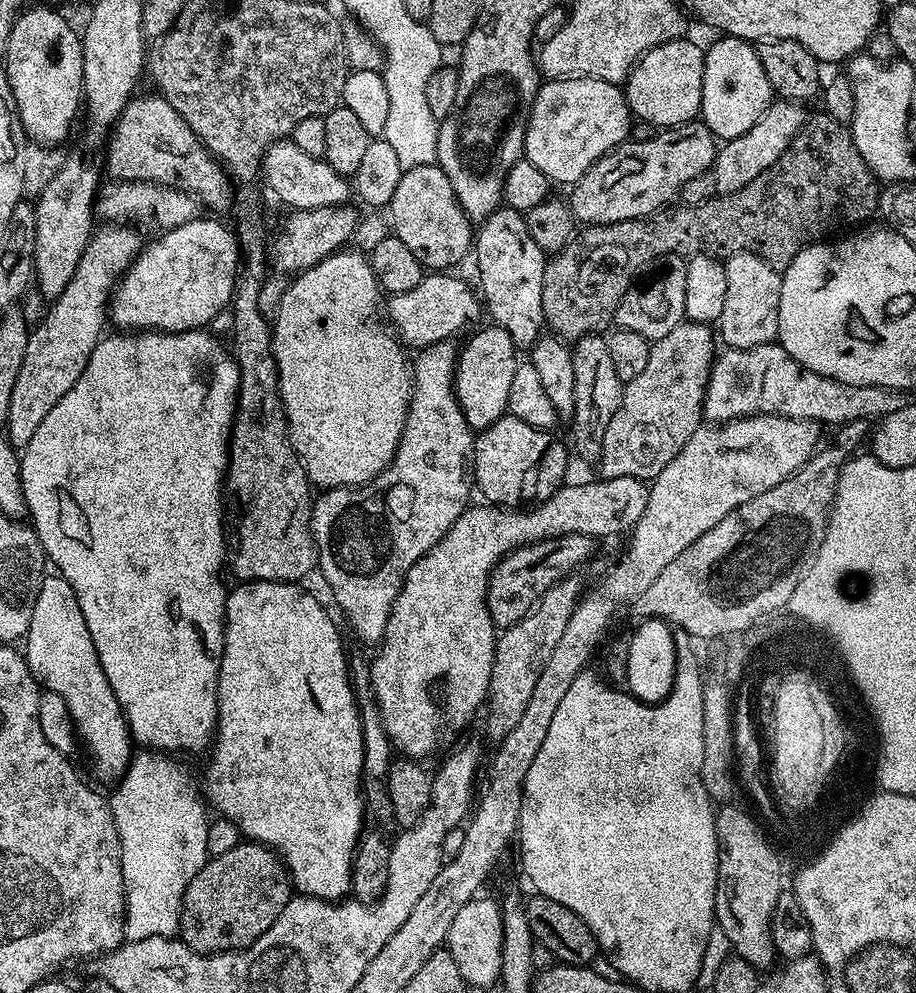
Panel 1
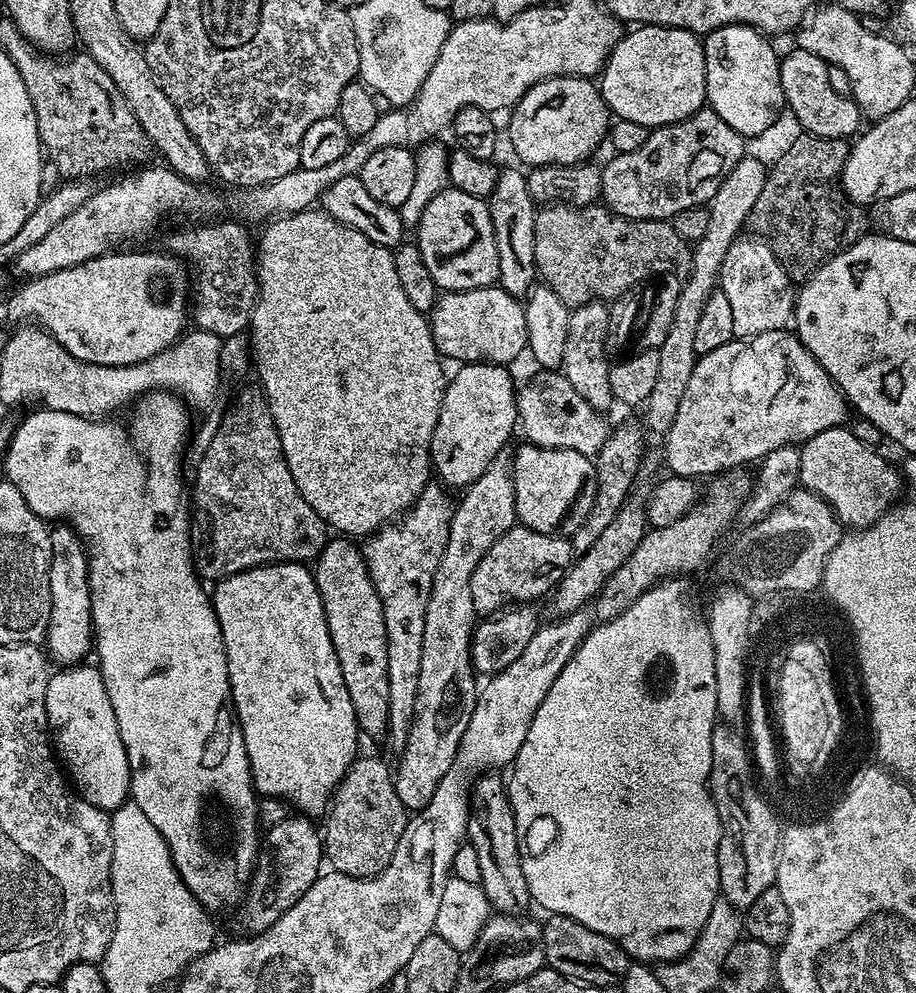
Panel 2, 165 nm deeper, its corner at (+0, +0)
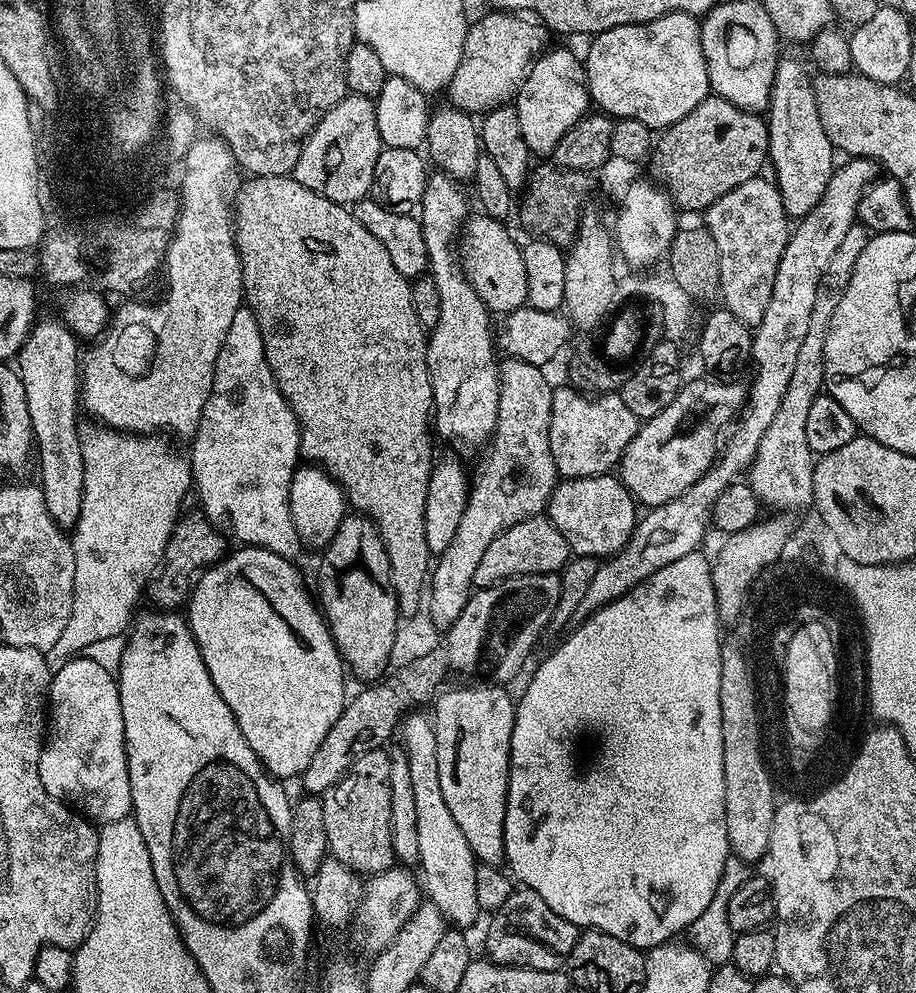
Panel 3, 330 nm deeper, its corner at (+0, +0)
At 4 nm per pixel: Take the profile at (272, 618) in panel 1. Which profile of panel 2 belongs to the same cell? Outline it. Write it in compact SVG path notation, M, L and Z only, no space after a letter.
M262 564L258 568L247 568L245 572L227 576L225 580L219 581L211 589L210 595L222 630L228 663L228 681L232 691L232 706L236 719L240 722L242 738L252 771L252 784L261 797L279 797L291 805L297 813L309 818L320 818L327 813L332 793L339 786L340 779L348 773L348 768L352 765L353 760L357 759L358 729L354 702L350 702L350 694L346 694L346 682L342 682L342 666L338 666L338 654L334 654L334 642L330 642L330 630L326 626L326 614L322 606L322 598L318 594L316 577L309 569L308 572L306 569L304 564Z

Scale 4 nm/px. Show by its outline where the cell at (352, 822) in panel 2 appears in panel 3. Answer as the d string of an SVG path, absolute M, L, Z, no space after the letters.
M373 748L362 754L336 784L322 795L322 815L326 821L326 838L331 859L342 862L357 874L375 874L393 867L396 851L390 830L390 758L384 748Z

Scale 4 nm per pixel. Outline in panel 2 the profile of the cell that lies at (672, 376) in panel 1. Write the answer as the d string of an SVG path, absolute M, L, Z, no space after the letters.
M620 428L611 433L608 441L602 446L602 450L596 453L594 463L596 465L596 497L590 506L590 512L581 522L580 527L571 533L572 551L577 557L586 554L591 544L602 535L602 530L614 522L614 514L623 506L625 500L629 499L630 493L640 474L642 463L642 436L639 431L632 428Z

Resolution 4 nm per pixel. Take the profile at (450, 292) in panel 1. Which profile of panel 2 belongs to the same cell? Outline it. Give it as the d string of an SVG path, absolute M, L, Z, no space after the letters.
M493 286L491 288L479 288L478 290L462 290L461 292L444 292L437 299L430 311L430 325L432 327L432 338L436 343L436 349L439 350L441 357L448 356L455 362L471 362L474 364L502 364L511 365L511 360L516 360L520 355L525 355L528 346L528 335L526 334L526 314L524 313L524 304L515 296L511 296L505 288Z

